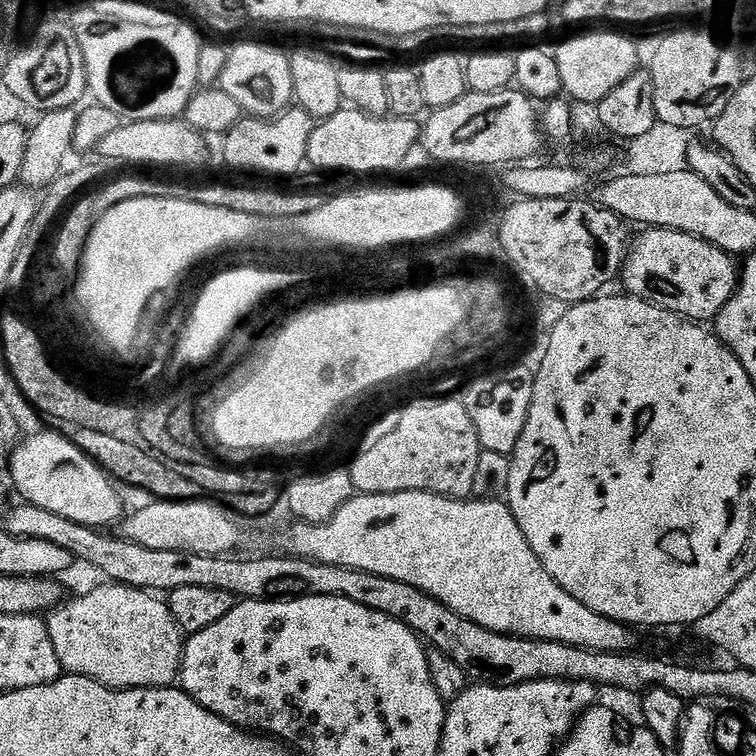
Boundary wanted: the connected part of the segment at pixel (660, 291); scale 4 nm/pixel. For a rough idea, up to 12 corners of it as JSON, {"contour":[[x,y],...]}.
{"contour":[[649,228],[622,269],[627,295],[715,321],[738,287],[718,245]]}

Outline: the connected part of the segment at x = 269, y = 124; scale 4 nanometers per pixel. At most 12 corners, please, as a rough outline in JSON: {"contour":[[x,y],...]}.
{"contour":[[299,106],[242,118],[222,138],[244,172],[305,167],[314,121]]}

